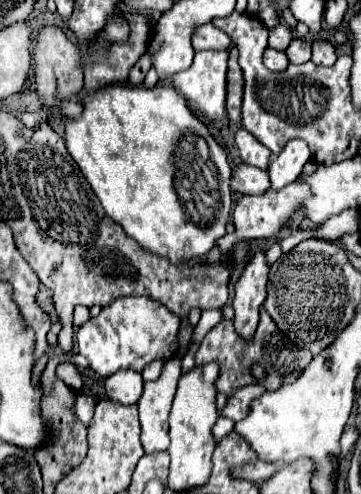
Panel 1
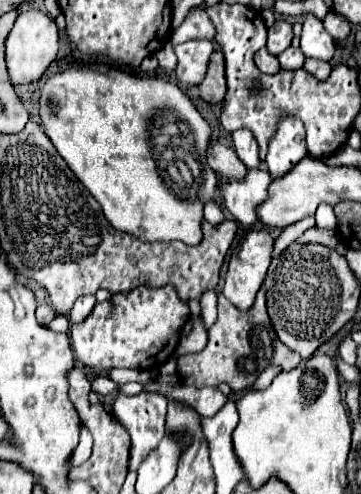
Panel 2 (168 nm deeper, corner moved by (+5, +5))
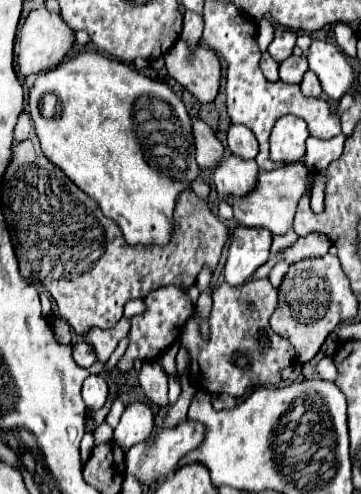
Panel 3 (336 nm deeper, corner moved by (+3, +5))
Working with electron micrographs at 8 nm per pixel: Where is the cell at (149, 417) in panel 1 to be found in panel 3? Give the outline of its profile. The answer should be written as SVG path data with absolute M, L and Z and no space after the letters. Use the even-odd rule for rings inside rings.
M132 402L126 406L118 426L114 428L114 440L126 452L130 446L146 440L154 428L154 410L146 402Z

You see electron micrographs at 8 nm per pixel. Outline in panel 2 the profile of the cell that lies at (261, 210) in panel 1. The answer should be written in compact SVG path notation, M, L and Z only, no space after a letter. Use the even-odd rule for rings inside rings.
M266 166L248 168L244 180L228 180L222 184L224 208L240 222L244 228L254 226L258 220L254 216L254 208L266 200L270 186L270 174Z

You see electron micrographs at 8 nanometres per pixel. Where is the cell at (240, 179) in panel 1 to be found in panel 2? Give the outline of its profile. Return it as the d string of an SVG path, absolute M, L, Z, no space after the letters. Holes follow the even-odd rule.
M210 140L210 148L206 152L206 160L210 164L210 168L222 176L222 178L244 178L246 176L246 166L238 160L238 156L234 154L232 148Z

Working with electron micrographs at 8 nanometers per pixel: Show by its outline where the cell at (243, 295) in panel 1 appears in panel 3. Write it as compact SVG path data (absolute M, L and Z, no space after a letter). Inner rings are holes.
M238 226L234 230L228 260L224 266L224 280L230 286L244 286L252 280L254 272L268 262L272 246L272 234L266 228L246 228Z

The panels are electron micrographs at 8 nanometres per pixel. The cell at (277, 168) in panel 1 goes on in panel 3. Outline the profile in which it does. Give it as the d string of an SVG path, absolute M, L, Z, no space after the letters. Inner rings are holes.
M286 114L280 118L270 134L270 160L272 162L298 162L304 156L304 142L308 126L302 118Z

